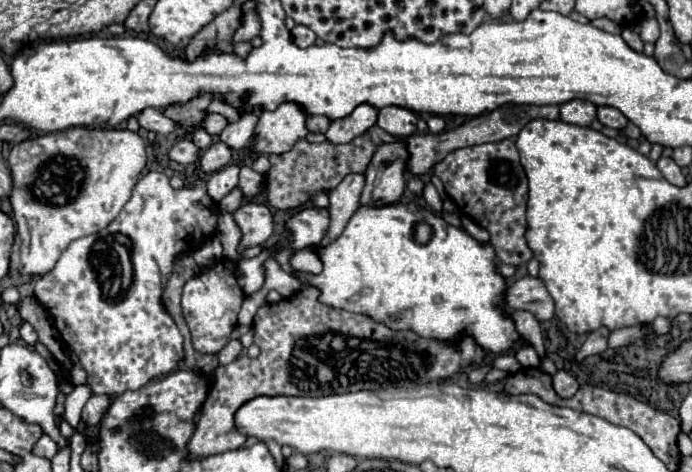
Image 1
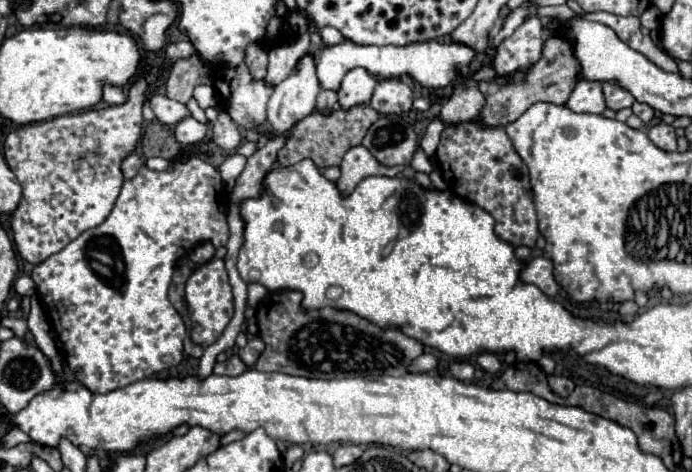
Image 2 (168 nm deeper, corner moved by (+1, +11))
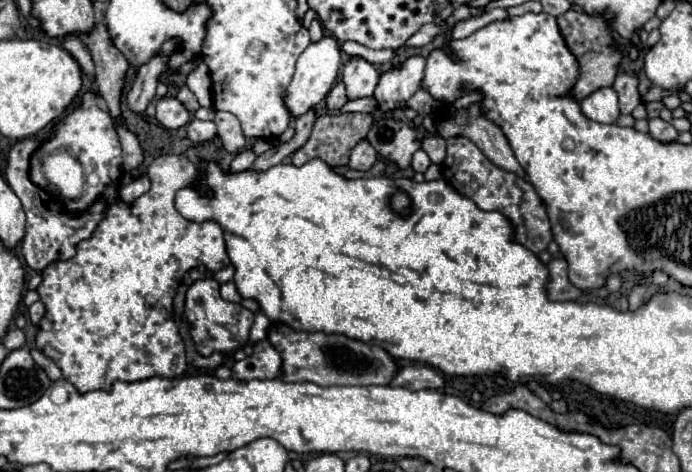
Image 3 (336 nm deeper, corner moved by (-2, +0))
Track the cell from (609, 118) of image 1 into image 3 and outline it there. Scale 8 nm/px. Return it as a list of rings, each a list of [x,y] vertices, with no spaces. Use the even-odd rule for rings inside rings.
[[[618,73],[612,87],[620,97],[620,111],[622,113],[632,113],[636,109],[636,105],[640,103],[636,73]]]

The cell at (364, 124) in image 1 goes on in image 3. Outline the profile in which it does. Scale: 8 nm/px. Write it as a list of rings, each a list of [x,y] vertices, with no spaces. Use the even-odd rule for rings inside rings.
[[[350,57],[342,67],[342,81],[346,83],[348,99],[368,97],[378,85],[380,73],[372,63],[362,57]]]

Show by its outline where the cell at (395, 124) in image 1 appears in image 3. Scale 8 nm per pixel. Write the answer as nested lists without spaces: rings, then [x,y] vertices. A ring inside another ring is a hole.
[[[412,55],[400,67],[392,67],[380,75],[374,97],[378,99],[378,107],[386,113],[394,107],[406,107],[406,101],[420,89],[424,77],[424,57]]]

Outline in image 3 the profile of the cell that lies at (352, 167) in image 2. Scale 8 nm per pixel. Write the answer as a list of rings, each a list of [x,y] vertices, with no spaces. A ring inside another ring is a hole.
[[[362,139],[362,141],[352,149],[350,167],[352,167],[352,169],[358,169],[358,171],[368,171],[368,169],[376,163],[376,159],[378,159],[376,149],[368,143],[368,139]]]

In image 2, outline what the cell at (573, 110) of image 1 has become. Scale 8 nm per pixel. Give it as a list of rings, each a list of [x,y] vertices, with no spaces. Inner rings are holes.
[[[579,80],[565,106],[573,112],[601,114],[607,108],[605,100],[603,100],[603,92],[601,92],[601,82]]]

